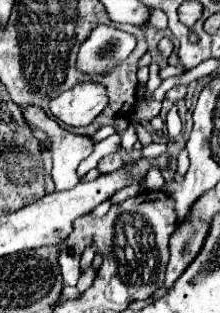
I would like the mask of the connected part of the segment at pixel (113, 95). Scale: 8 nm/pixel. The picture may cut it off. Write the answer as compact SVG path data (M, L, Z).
M120 24L116 28L124 28L126 32L134 34L136 40L138 40L138 46L136 50L130 54L130 60L124 64L120 64L116 68L114 74L110 74L108 78L98 78L100 84L106 86L108 90L108 106L104 108L102 112L102 120L94 120L92 124L84 126L84 128L76 128L84 134L94 134L96 130L100 130L102 126L110 124L114 126L116 130L124 130L128 124L130 124L130 110L134 108L136 104L136 88L138 88L138 80L136 80L136 64L140 60L140 56L146 52L146 38L142 34L142 30L138 26L132 26L132 24Z

